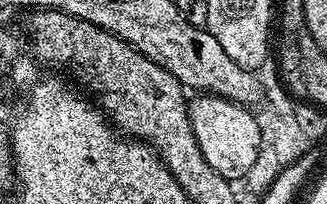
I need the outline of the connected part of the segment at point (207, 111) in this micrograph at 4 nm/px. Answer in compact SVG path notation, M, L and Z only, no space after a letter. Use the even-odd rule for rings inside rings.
M201 94L194 98L197 99L189 102L189 119L195 140L199 140L203 160L207 160L219 176L230 180L244 179L259 153L260 130L254 111L248 105L218 98L216 94Z

